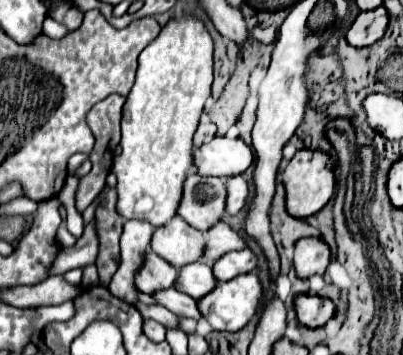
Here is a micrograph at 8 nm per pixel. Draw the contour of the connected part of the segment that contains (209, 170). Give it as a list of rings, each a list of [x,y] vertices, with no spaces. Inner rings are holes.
[[[215,136],[211,142],[199,146],[197,150],[193,150],[193,164],[197,166],[197,172],[201,176],[223,176],[223,178],[225,176],[235,176],[235,174],[243,174],[253,164],[253,152],[239,138]]]

